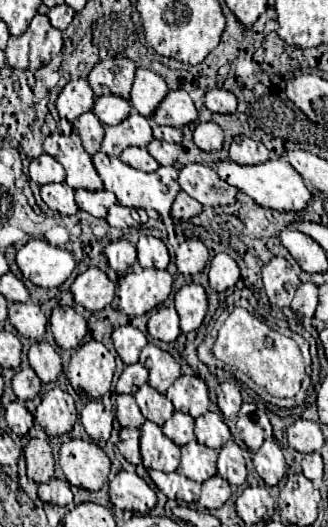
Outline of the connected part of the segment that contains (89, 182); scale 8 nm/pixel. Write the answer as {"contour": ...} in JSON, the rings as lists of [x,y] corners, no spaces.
{"contour":[[[52,132],[44,140],[44,152],[56,158],[66,170],[66,184],[74,190],[104,190],[102,180],[92,164],[92,156],[84,150],[76,132]]]}

